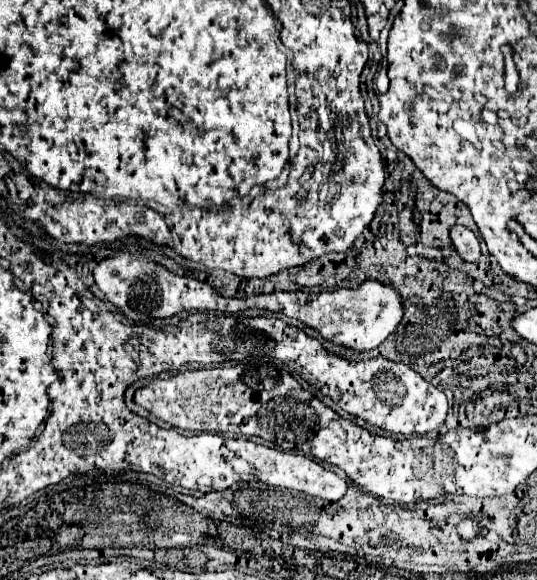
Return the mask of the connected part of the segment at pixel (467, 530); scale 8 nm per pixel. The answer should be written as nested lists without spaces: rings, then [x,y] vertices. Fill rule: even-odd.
[[[462,519],[458,525],[456,525],[456,533],[460,535],[462,541],[472,541],[476,539],[476,535],[480,535],[480,529],[482,525],[472,521],[472,519]]]

